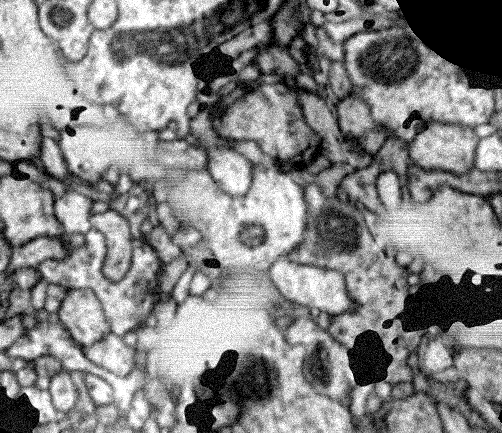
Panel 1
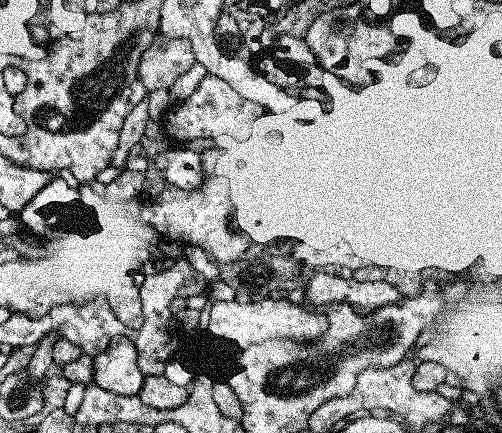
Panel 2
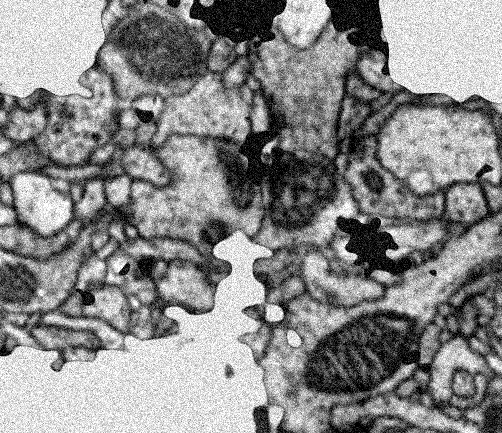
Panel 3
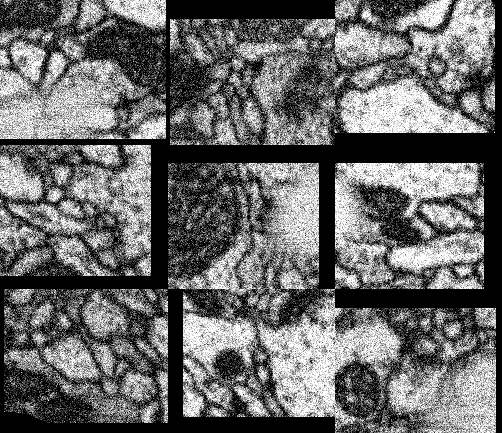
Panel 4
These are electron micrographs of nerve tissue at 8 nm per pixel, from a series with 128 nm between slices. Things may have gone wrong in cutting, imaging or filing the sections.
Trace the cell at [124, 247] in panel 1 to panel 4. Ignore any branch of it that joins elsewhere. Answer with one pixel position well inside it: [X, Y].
[103, 317]

